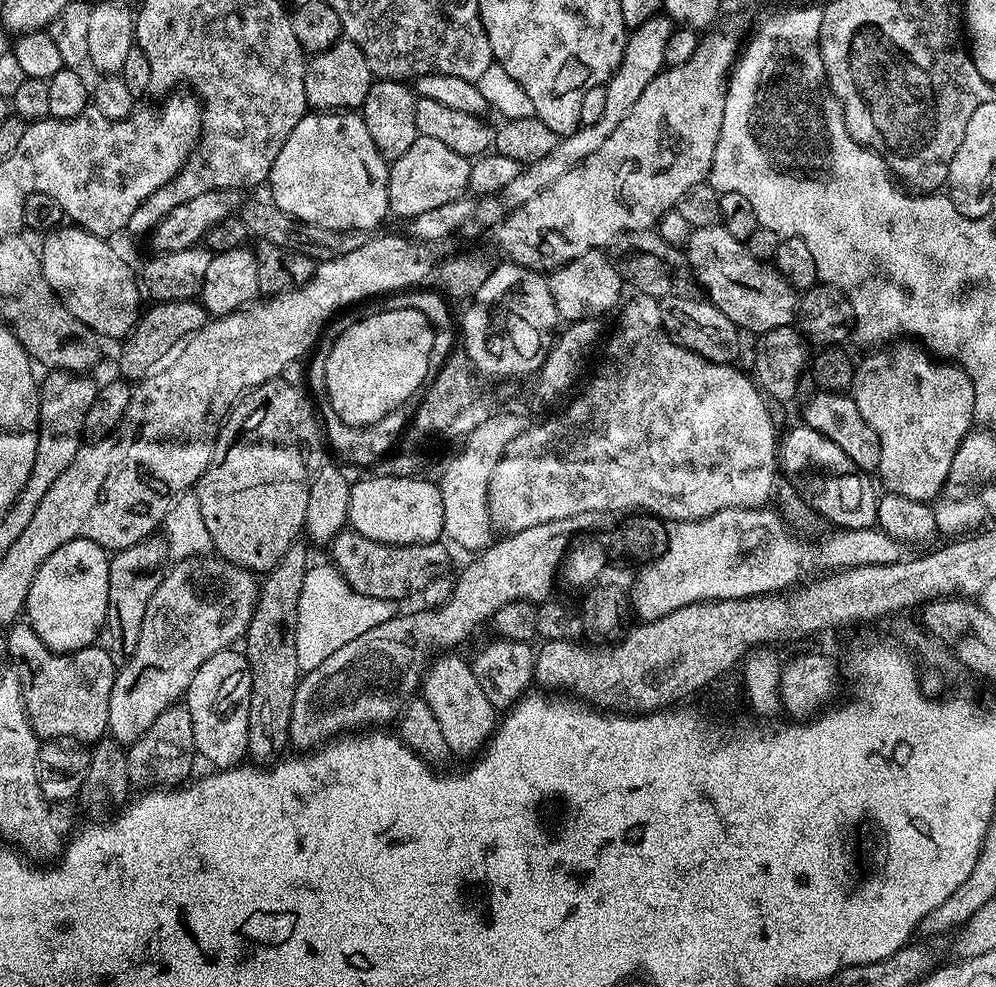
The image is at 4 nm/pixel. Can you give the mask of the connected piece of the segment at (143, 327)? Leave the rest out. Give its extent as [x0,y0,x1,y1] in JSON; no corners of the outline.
[119,298,210,382]

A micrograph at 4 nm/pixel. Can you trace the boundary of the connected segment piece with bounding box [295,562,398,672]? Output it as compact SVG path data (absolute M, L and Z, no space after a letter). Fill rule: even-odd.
M334 564L311 565L303 576L302 591L298 598L298 611L295 614L295 650L302 672L316 669L357 636L369 632L374 626L388 621L397 615L395 601L364 596L355 591L337 571Z

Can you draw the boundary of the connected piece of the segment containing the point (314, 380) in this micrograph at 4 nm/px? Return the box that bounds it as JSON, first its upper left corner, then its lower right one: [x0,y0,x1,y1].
[307,318,417,464]

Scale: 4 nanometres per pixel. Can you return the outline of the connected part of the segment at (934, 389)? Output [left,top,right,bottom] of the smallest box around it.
[850,346,976,502]

